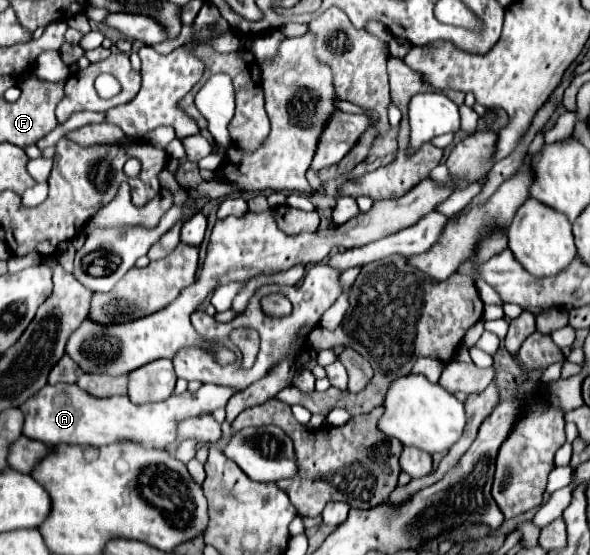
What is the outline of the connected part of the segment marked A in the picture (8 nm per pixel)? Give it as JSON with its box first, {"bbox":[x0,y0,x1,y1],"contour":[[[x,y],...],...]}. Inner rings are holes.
{"bbox":[21,385,235,449],"contour":[[[45,385],[31,401],[21,405],[25,413],[23,435],[35,441],[43,441],[47,445],[93,445],[103,447],[121,441],[133,441],[145,447],[167,449],[177,441],[177,425],[187,417],[197,417],[203,412],[212,413],[219,407],[225,407],[229,399],[235,395],[229,387],[219,385],[203,385],[197,393],[181,393],[171,395],[167,401],[161,403],[145,403],[135,405],[129,397],[107,397],[97,399],[89,393],[81,391],[77,385]]]}

